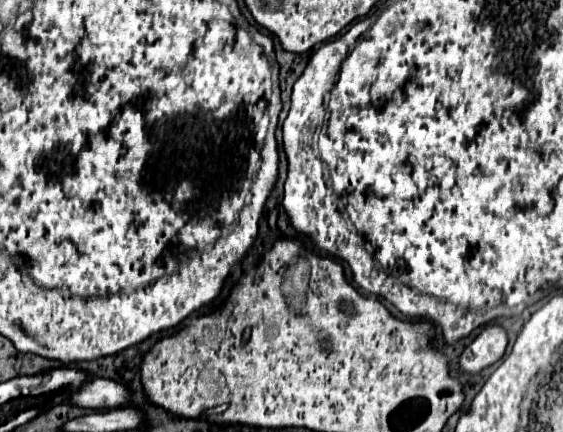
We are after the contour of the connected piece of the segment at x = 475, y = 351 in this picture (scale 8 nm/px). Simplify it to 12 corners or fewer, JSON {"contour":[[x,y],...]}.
{"contour":[[490,324],[462,352],[468,374],[498,362],[508,346],[508,332]]}

